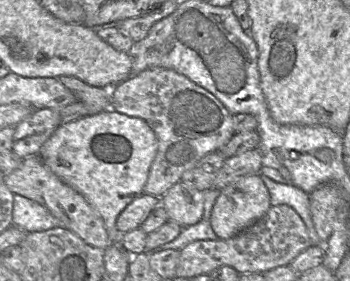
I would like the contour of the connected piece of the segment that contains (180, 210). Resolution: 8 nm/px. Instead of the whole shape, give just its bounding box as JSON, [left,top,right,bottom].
[161,181,204,228]

